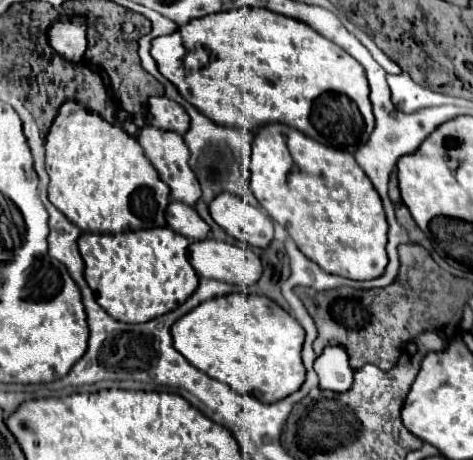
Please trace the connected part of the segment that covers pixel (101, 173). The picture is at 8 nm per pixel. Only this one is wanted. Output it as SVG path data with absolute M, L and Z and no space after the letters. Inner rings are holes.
M67 100L45 138L49 200L83 232L115 234L165 226L169 186L159 178L139 142L99 114Z

